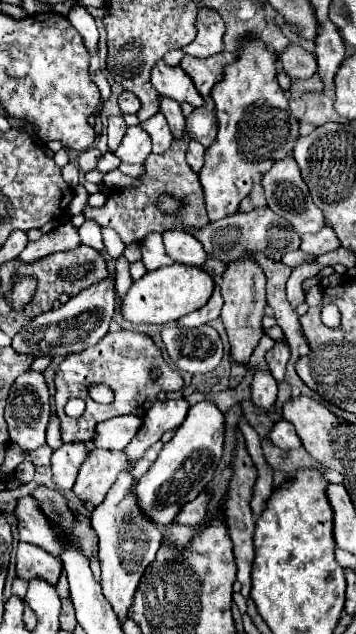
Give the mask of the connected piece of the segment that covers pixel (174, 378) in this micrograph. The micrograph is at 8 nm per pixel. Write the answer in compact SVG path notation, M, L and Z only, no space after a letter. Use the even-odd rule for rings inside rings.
M118 330L108 332L96 346L86 348L78 354L70 354L64 362L60 362L56 370L56 412L62 426L62 440L64 442L92 442L96 434L96 424L110 420L114 416L134 414L142 418L152 402L156 402L158 392L178 392L184 388L184 380L178 370L170 368L162 356L162 350L156 346L154 340L148 334L130 332L130 330ZM158 366L162 370L162 376L152 382L150 380L150 368ZM96 384L108 384L114 392L114 400L110 404L98 404L90 398L88 388ZM70 398L82 398L86 402L86 410L80 418L70 418L64 412L64 406Z

